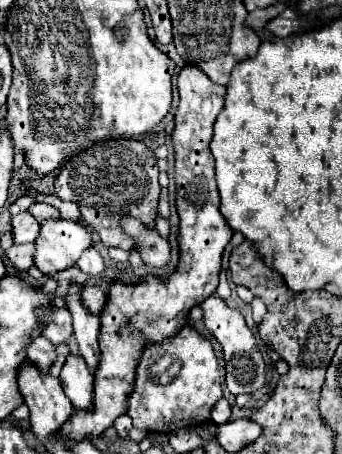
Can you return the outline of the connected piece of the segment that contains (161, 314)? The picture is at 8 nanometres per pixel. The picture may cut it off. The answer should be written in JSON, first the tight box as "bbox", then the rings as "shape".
{"bbox":[56,66,232,438],"shape":[[[184,66],[178,74],[178,92],[180,102],[176,108],[176,126],[172,132],[172,142],[176,150],[176,164],[174,164],[174,180],[176,180],[176,210],[178,210],[178,246],[180,246],[180,262],[178,268],[168,278],[158,276],[146,276],[134,284],[126,284],[122,280],[114,280],[110,284],[110,290],[106,294],[106,304],[100,312],[100,362],[94,372],[94,406],[92,410],[76,410],[72,412],[72,418],[64,422],[64,430],[56,432],[56,438],[96,438],[104,430],[108,430],[114,420],[128,410],[128,394],[134,390],[134,376],[136,366],[142,358],[144,344],[158,344],[166,338],[172,338],[186,326],[186,318],[192,306],[200,304],[204,298],[212,296],[218,288],[218,274],[220,274],[220,260],[226,244],[232,238],[232,230],[228,228],[224,216],[220,214],[220,196],[214,180],[214,158],[210,154],[210,140],[212,140],[212,126],[224,108],[226,88],[214,84],[208,76],[202,74],[196,66]]]}

